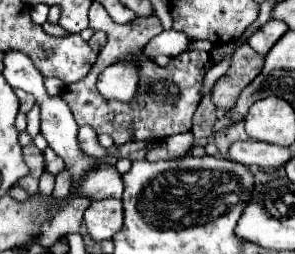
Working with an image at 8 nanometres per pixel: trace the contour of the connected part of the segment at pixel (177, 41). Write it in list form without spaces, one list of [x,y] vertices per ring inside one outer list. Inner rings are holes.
[[[163,31],[163,33],[159,33],[157,37],[153,37],[151,41],[149,41],[149,45],[145,45],[145,49],[141,49],[141,55],[143,57],[149,57],[151,61],[155,59],[155,57],[159,57],[159,55],[167,55],[167,57],[177,57],[179,53],[183,53],[183,51],[187,51],[187,47],[189,47],[189,39],[183,35],[183,33],[179,33],[179,31]]]

